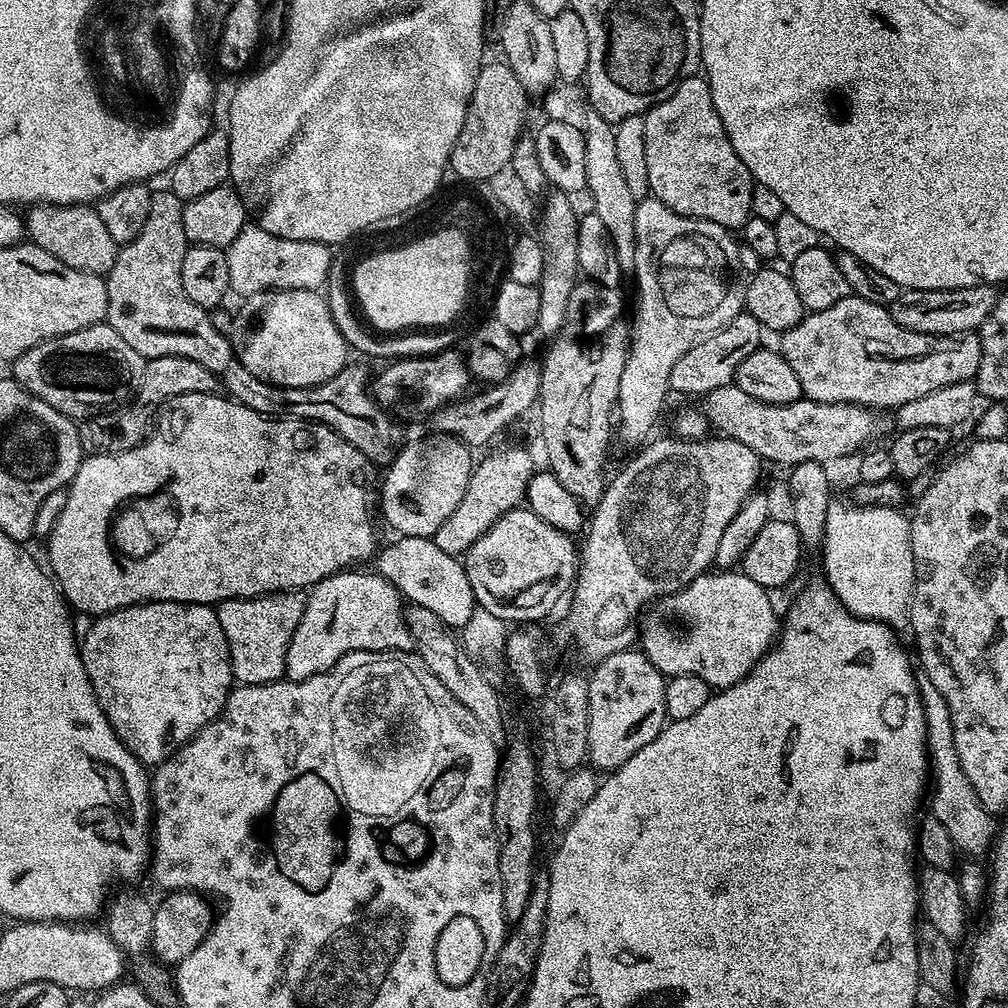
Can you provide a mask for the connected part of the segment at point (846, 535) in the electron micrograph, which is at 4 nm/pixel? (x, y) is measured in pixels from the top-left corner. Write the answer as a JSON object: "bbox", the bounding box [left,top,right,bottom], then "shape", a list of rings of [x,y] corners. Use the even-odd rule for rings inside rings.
{"bbox":[824,502,916,630],"shape":[[[833,502],[828,505],[824,523],[824,576],[833,594],[855,616],[863,620],[881,620],[900,630],[912,611],[912,592],[916,588],[916,563],[912,549],[912,525],[900,508],[863,508],[861,504]]]}

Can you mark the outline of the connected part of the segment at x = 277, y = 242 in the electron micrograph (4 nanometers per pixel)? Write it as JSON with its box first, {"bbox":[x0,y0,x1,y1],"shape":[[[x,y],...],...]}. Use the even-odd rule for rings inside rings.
{"bbox":[226,222,334,298],"shape":[[[255,222],[245,224],[242,234],[234,238],[234,242],[226,251],[230,268],[228,287],[233,293],[237,292],[240,298],[247,298],[256,292],[271,292],[278,288],[311,292],[323,289],[328,283],[334,253],[329,245],[322,242],[278,238],[262,230]]]}

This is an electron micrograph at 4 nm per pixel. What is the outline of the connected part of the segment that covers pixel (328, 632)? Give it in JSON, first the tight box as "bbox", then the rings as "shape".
{"bbox":[284,570,413,680],"shape":[[[364,570],[336,572],[330,578],[312,585],[307,593],[302,622],[298,622],[298,630],[294,630],[294,638],[290,638],[290,650],[286,650],[284,674],[287,679],[305,680],[314,674],[329,672],[343,656],[351,652],[406,652],[413,647],[406,604],[399,590],[376,570],[360,571]]]}

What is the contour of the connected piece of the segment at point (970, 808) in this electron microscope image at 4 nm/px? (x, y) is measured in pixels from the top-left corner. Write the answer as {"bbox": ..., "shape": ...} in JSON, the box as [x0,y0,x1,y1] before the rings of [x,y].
{"bbox":[919,678,998,857],"shape":[[[926,678],[919,681],[919,686],[920,701],[926,718],[930,772],[934,777],[934,787],[930,792],[931,815],[935,816],[938,822],[942,822],[942,826],[946,826],[946,834],[950,834],[957,849],[965,857],[987,857],[998,835],[997,821],[992,821],[995,820],[993,813],[987,812],[982,806],[978,794],[974,792],[974,786],[970,786],[970,778],[966,778],[962,770],[962,762],[958,762],[958,750],[954,746],[954,726],[950,722],[950,710],[946,706],[946,698],[942,698],[942,694],[938,694],[938,690],[934,690],[934,686]]]}

